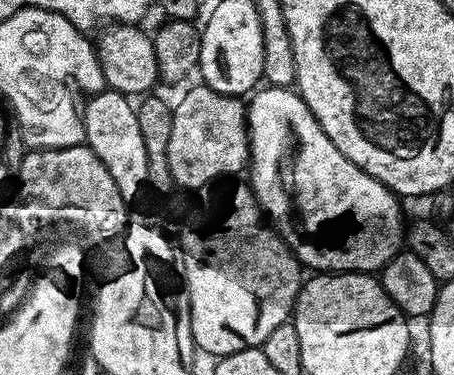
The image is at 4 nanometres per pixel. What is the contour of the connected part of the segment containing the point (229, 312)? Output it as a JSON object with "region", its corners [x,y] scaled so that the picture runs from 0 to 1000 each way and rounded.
{"region":[[[513,488],[480,491],[476,499],[463,501],[458,512],[449,517],[454,525],[436,541],[434,560],[430,560],[432,547],[423,560],[423,568],[427,565],[425,581],[419,584],[416,603],[407,611],[407,624],[401,619],[394,632],[394,651],[403,677],[407,771],[416,779],[416,837],[421,840],[425,920],[432,923],[432,928],[443,928],[452,941],[463,941],[469,957],[485,957],[511,941],[524,941],[544,925],[573,925],[588,904],[588,893],[597,893],[597,883],[606,883],[606,872],[615,872],[615,861],[639,853],[645,819],[654,808],[654,781],[663,773],[667,757],[667,736],[663,739],[667,709],[663,699],[645,683],[645,672],[637,667],[634,653],[630,653],[617,629],[588,597],[586,581],[579,576],[579,560],[557,520],[555,501],[540,488],[533,488],[533,493],[504,491]]]}

